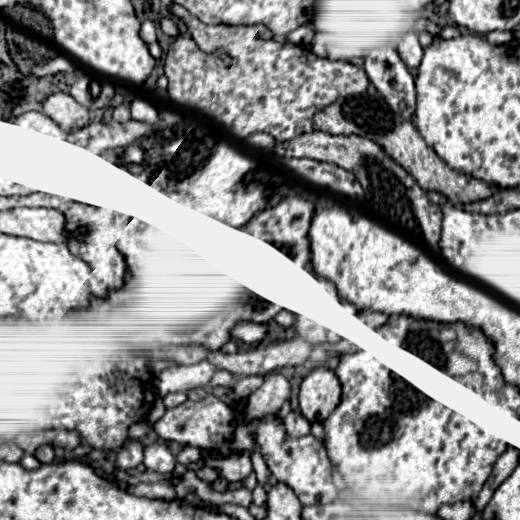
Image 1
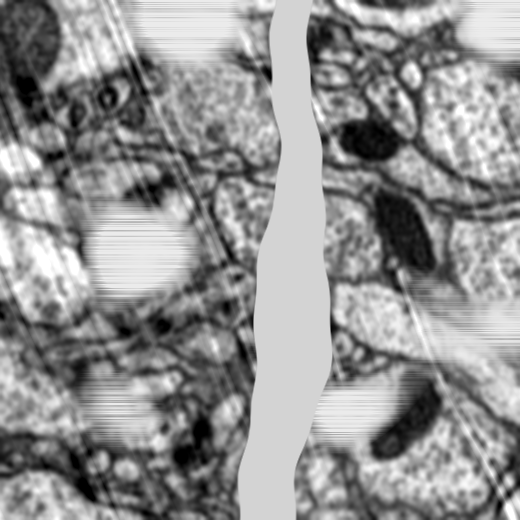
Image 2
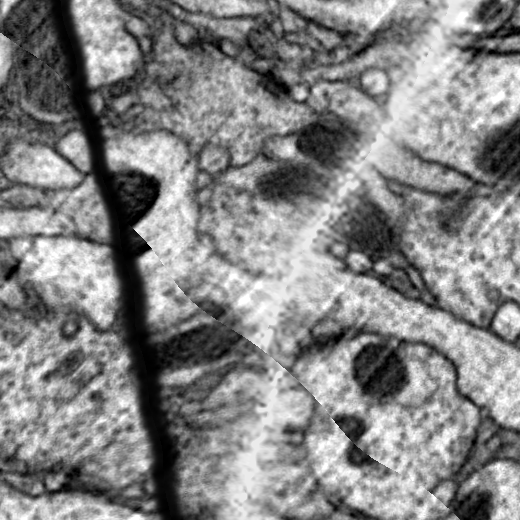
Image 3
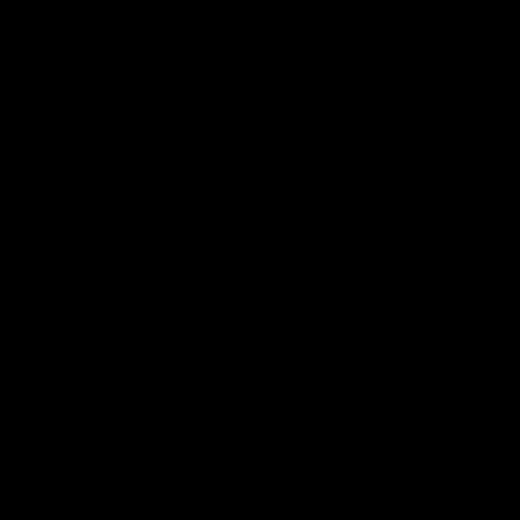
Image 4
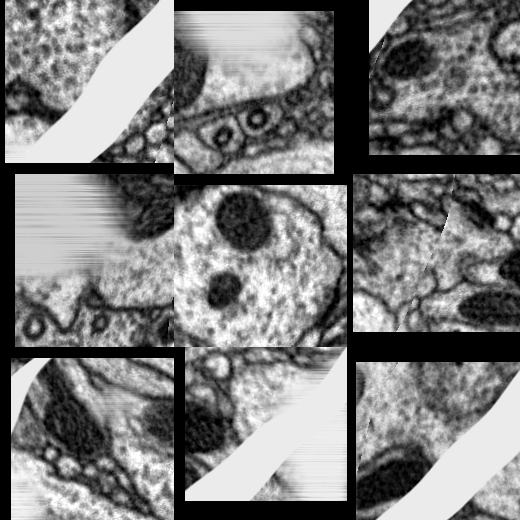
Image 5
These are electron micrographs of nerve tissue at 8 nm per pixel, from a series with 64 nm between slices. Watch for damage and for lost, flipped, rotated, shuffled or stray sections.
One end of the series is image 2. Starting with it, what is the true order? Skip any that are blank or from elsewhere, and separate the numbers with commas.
2, 1, 3, 5

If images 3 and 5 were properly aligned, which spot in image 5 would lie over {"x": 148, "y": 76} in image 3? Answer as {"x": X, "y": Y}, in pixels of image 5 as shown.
{"x": 320, "y": 84}

